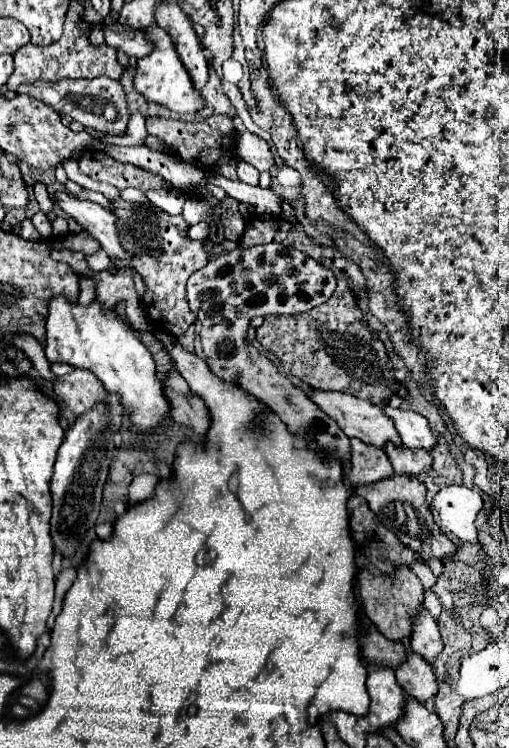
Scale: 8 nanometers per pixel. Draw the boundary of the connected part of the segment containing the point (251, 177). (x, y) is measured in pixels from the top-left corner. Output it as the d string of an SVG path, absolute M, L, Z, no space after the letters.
M241 161L241 163L237 165L237 175L239 175L239 179L241 179L243 183L247 183L247 185L257 185L257 183L259 183L259 171L257 171L253 165L245 163L245 161Z

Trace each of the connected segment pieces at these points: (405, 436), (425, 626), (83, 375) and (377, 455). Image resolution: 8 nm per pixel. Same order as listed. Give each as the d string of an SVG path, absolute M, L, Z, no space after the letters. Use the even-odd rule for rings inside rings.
M389 403L381 405L383 413L395 421L395 429L399 431L399 437L403 445L407 447L423 447L431 449L435 445L435 437L431 435L431 429L427 425L427 419L417 411L403 411L397 407L391 407Z
M425 605L419 607L419 611L415 613L415 627L411 627L411 647L415 653L425 657L429 663L443 649L437 623Z
M75 369L53 383L55 395L73 411L75 417L91 411L103 401L103 383L87 369Z
M351 439L351 463L353 467L349 479L353 481L353 485L367 485L393 475L393 467L385 451L371 447L361 439Z

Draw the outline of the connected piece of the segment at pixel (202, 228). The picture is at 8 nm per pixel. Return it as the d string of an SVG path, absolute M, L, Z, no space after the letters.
M200 222L196 225L193 225L188 230L188 236L191 239L204 241L208 238L209 235L209 224L206 222Z

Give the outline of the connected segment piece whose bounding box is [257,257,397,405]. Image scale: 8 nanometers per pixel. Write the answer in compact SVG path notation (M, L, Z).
M323 257L323 265L337 277L337 289L331 299L307 313L297 313L295 317L267 315L265 323L257 329L257 341L263 349L281 359L287 375L293 375L315 389L351 393L379 405L383 399L387 401L395 395L397 385L393 369L387 369L389 359L385 347L377 339L377 333L367 327L343 271L335 269L333 261L327 257Z

